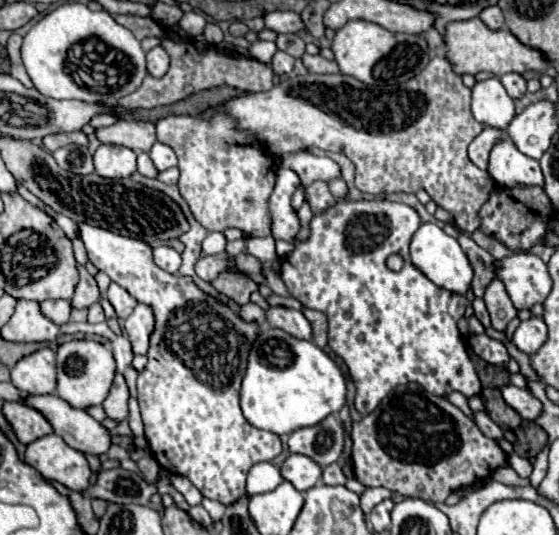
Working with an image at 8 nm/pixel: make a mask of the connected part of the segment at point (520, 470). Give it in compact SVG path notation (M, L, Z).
M510 455L510 465L512 465L512 469L520 475L520 477L530 477L530 473L532 473L532 463L528 461L528 459L524 459L524 457L518 457L518 455Z

